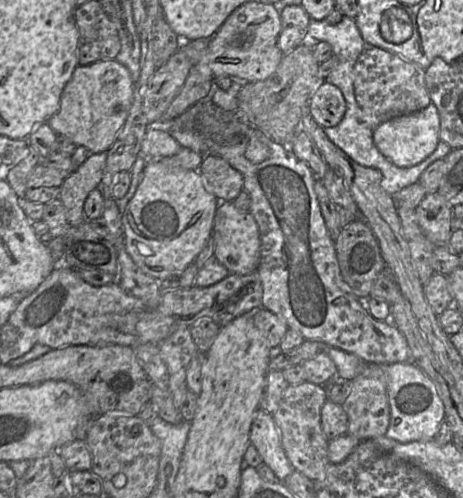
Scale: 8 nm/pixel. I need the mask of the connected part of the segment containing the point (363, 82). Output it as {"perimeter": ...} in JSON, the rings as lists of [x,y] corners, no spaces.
{"perimeter":[[[366,46],[358,57],[354,66],[354,90],[365,121],[373,129],[391,118],[418,112],[432,102],[425,83],[425,69],[376,46]]]}

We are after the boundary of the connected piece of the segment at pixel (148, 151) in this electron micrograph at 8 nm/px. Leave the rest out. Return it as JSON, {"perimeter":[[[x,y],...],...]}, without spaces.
{"perimeter":[[[157,120],[149,124],[143,138],[140,152],[148,159],[162,158],[176,154],[182,147],[166,130],[168,122]]]}

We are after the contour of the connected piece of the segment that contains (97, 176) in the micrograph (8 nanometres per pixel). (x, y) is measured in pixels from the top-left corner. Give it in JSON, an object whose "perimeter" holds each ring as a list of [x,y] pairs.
{"perimeter":[[[107,152],[92,153],[64,178],[58,199],[65,207],[67,222],[70,226],[78,226],[86,220],[83,205],[88,194],[99,188],[106,159]]]}

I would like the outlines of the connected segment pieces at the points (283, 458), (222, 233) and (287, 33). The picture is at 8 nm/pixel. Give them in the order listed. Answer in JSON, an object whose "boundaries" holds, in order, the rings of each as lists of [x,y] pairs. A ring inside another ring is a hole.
{"boundaries":[[[[259,408],[251,425],[249,441],[279,482],[284,482],[294,470],[281,443],[273,415]]],[[[232,201],[219,202],[214,216],[212,238],[214,257],[229,273],[244,275],[255,272],[260,257],[260,237],[257,222],[248,210],[238,209]]],[[[288,5],[281,9],[282,29],[278,43],[284,53],[308,40],[310,20],[311,17],[302,5]]]]}

